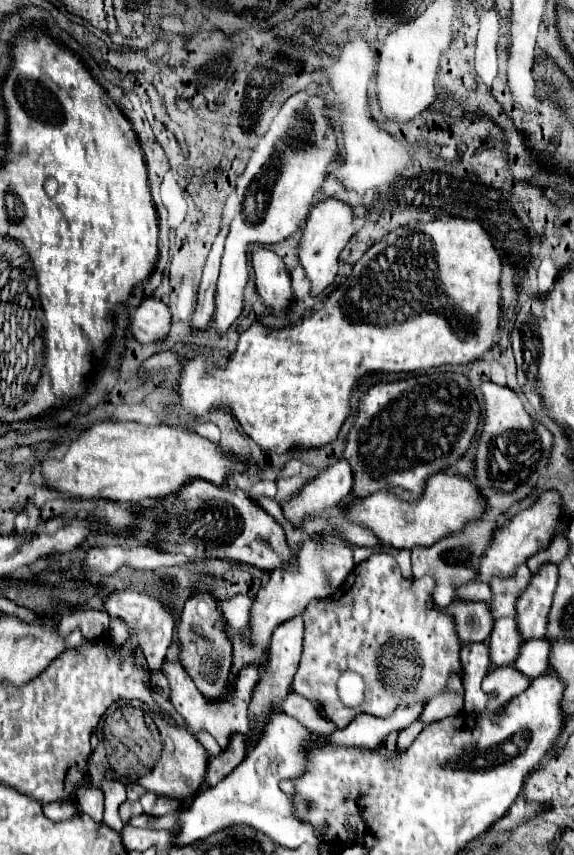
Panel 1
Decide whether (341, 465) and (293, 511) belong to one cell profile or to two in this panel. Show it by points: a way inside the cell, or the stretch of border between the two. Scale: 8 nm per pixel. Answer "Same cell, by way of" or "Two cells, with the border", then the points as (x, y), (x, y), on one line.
Same cell, by way of (324, 483)

